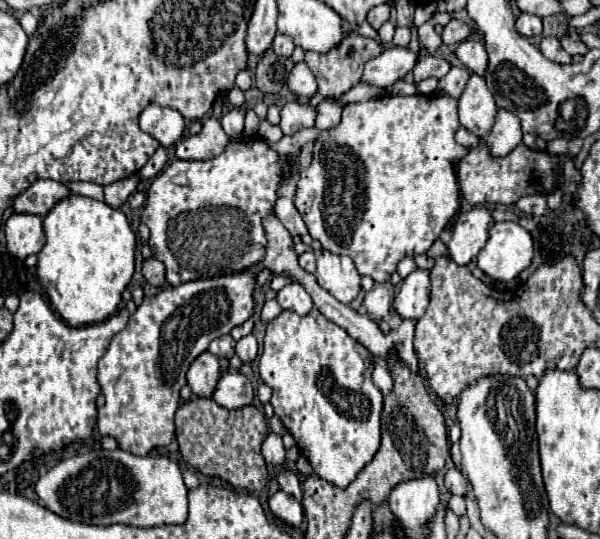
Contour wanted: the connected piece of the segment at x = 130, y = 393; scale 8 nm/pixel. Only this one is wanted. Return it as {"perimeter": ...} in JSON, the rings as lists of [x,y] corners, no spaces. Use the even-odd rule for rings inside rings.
{"perimeter":[[[255,263],[237,273],[187,281],[177,287],[163,289],[157,295],[143,297],[143,303],[129,317],[127,327],[111,339],[105,355],[99,359],[97,383],[105,397],[105,405],[97,409],[97,429],[101,435],[115,437],[119,449],[141,457],[149,455],[157,447],[167,447],[171,443],[175,437],[173,417],[179,409],[179,391],[183,385],[187,385],[187,369],[191,367],[191,361],[195,361],[199,353],[205,353],[213,339],[227,335],[233,327],[243,325],[253,317],[253,293],[261,269],[263,265]]]}

